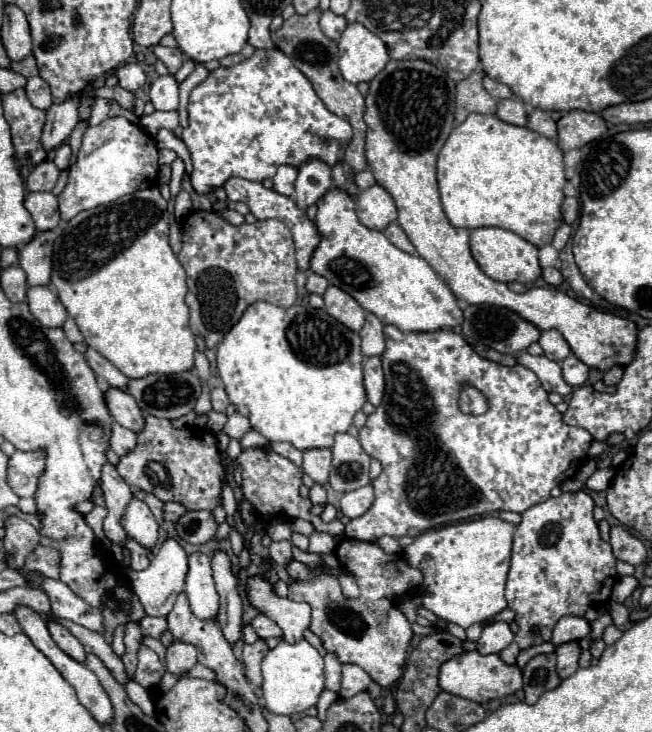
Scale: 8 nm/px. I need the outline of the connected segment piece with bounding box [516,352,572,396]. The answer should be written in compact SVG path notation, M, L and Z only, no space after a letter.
M520 352L516 356L516 360L518 360L518 364L530 368L540 378L546 392L558 392L562 396L572 392L572 386L566 384L562 378L562 368L558 362L548 360L546 356L532 356L528 352Z

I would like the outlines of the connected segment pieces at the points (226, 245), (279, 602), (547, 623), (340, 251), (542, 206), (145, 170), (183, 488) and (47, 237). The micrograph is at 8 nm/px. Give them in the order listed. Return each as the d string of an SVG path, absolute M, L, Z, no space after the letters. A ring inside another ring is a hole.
M194 212L184 220L184 232L186 236L194 234L194 248L184 246L178 254L188 274L186 304L190 308L190 328L194 336L206 342L206 348L214 350L244 310L258 300L280 308L296 304L296 248L292 232L288 232L288 226L280 220L258 220L254 224L234 226L214 212Z
M262 576L248 580L248 600L258 612L276 620L284 632L284 640L290 644L302 640L304 632L310 628L310 606L306 602L276 596L272 584Z
M584 490L580 492L564 492L558 498L552 498L544 504L536 504L530 510L522 514L522 522L516 526L514 546L512 546L512 564L508 572L506 582L506 600L508 608L516 614L518 632L514 636L514 642L500 652L500 658L506 664L514 664L520 650L548 642L552 636L554 624L562 616L584 616L584 612L596 604L608 604L612 586L618 580L616 572L616 558L612 556L612 548L608 542L600 538L596 520L592 516L594 500Z
M328 190L318 200L314 222L322 242L312 256L310 270L324 276L332 286L348 292L362 308L376 314L384 324L392 324L402 332L436 332L464 322L456 296L428 262L418 254L402 252L380 230L366 228L358 220L354 200L346 190Z
M470 114L462 124L458 124L450 138L446 140L442 152L438 154L438 188L442 198L442 208L456 228L480 228L498 226L510 230L534 246L546 246L552 242L554 232L564 222L562 220L562 200L564 200L564 164L562 150L558 144L530 128L512 126L502 122L498 116Z
M106 118L98 126L90 126L84 134L78 160L68 172L68 184L58 196L62 220L74 218L78 212L108 204L120 196L152 188L158 178L158 148L154 138L126 118Z
M146 416L146 428L138 432L136 448L120 458L116 470L134 490L150 492L162 502L180 502L188 510L214 510L222 502L224 468L220 464L216 438L200 426L178 430L170 420Z
M38 232L30 244L20 250L20 266L26 272L28 286L48 286L52 274L52 232Z

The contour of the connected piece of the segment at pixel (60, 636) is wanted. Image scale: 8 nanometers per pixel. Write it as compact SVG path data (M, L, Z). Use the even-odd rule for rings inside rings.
M48 624L48 630L50 630L52 640L54 640L70 658L74 658L76 662L86 662L84 646L82 646L66 628L60 628L60 624Z

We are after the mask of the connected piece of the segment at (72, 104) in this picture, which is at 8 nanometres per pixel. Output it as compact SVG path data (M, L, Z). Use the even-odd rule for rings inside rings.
M66 100L62 104L52 104L46 112L46 124L42 130L42 148L46 152L64 144L78 124L78 100Z

